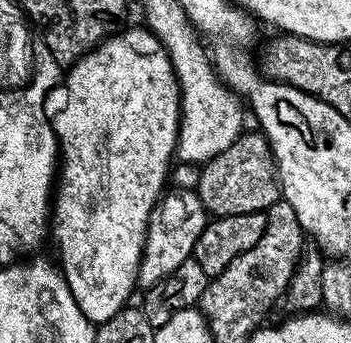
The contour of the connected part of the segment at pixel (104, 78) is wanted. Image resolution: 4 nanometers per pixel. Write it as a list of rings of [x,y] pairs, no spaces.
[[[141,25],[131,27],[104,39],[100,45],[87,52],[78,63],[68,68],[63,79],[63,87],[65,83],[65,91],[69,96],[66,97],[65,104],[58,109],[57,116],[54,114],[51,119],[59,148],[59,174],[55,179],[55,194],[51,199],[51,243],[53,239],[54,245],[57,246],[56,262],[79,309],[94,325],[106,323],[108,319],[115,317],[115,313],[122,311],[130,302],[129,294],[138,286],[137,274],[140,269],[141,254],[144,253],[145,235],[148,233],[150,218],[166,190],[165,178],[169,175],[169,166],[175,163],[178,131],[181,127],[181,90],[169,55],[152,31]]]

